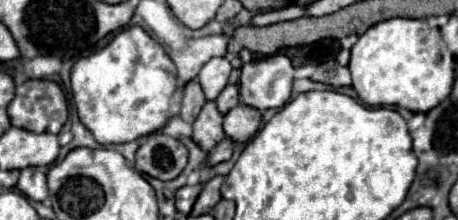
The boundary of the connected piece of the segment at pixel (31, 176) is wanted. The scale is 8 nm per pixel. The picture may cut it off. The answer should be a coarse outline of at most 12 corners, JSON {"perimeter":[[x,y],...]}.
{"perimeter":[[42,167],[20,171],[18,189],[32,201],[48,197]]}

